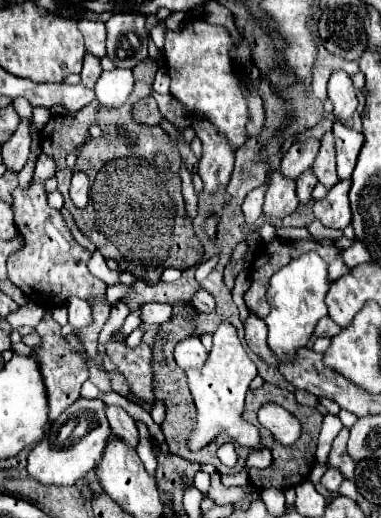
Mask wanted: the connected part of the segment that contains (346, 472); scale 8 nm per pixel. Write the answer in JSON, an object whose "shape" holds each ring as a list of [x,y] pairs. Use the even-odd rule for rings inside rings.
{"shape":[[[344,427],[332,443],[332,451],[330,451],[330,457],[328,457],[328,467],[338,467],[346,479],[354,479],[356,461],[348,455],[346,441],[348,441],[348,427]]]}

